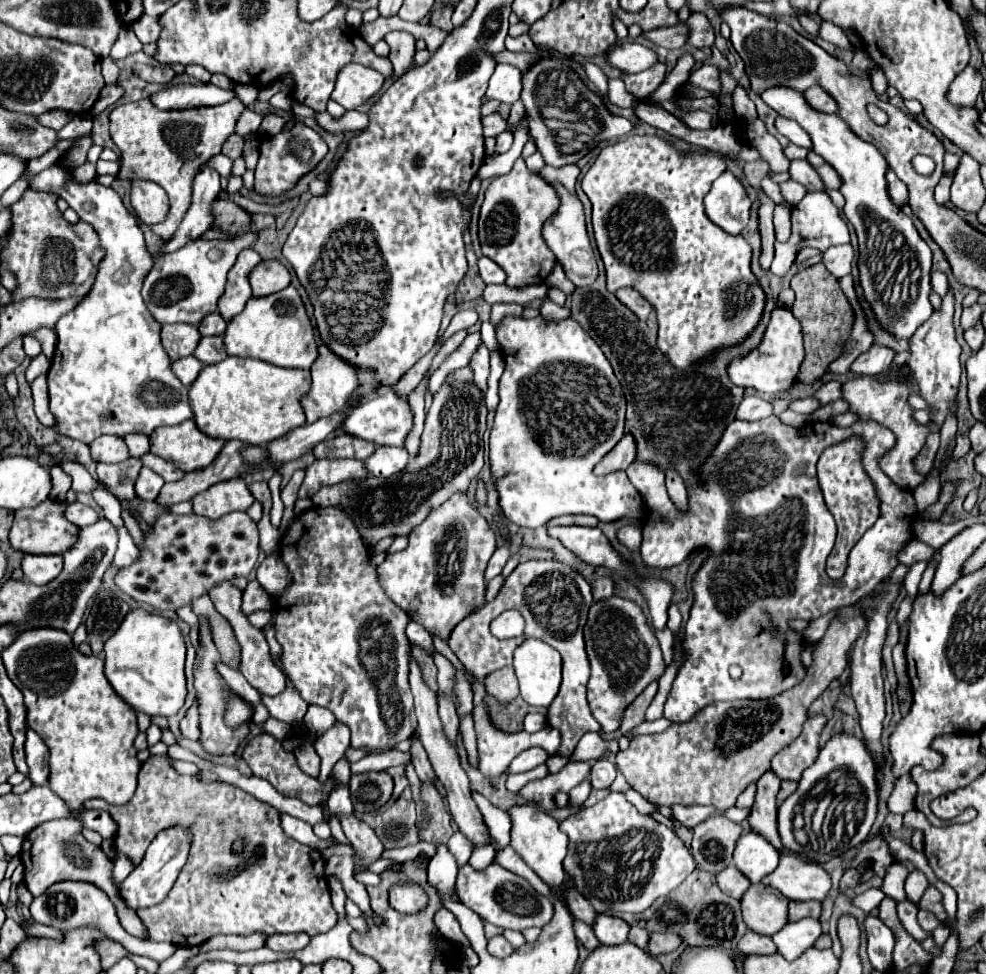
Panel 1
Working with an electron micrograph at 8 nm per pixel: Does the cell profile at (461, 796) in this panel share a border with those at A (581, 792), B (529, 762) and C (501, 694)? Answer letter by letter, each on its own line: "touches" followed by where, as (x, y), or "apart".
A: apart
B: apart
C: apart

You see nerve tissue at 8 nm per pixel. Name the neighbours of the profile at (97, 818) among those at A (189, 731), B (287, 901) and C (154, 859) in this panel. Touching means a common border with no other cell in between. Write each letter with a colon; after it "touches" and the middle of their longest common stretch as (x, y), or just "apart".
A: apart
B: touches (109, 815)
C: apart

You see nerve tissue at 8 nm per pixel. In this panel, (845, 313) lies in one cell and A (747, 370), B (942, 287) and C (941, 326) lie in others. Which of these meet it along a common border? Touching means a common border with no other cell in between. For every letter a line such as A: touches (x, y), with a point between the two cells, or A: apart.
A: touches (802, 341)
B: apart
C: apart

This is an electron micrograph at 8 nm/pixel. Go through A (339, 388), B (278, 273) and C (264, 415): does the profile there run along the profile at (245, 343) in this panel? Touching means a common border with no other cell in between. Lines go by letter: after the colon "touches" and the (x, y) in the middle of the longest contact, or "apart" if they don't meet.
A: touches (315, 358)
B: touches (270, 294)
C: touches (268, 362)

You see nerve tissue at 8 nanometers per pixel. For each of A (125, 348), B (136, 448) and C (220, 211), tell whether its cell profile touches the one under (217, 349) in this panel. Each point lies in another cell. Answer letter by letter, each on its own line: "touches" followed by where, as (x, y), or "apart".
A: apart
B: apart
C: apart

